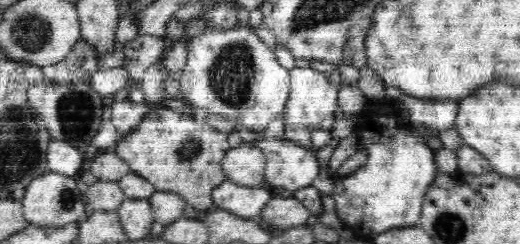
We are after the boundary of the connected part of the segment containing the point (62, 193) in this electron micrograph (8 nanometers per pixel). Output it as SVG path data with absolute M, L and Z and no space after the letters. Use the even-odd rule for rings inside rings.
M44 172L43 175L36 176L31 180L25 189L22 199L23 217L27 224L61 224L72 223L73 220L79 221L80 217L85 216L84 194L77 188L77 182L73 176L59 174L55 172Z

